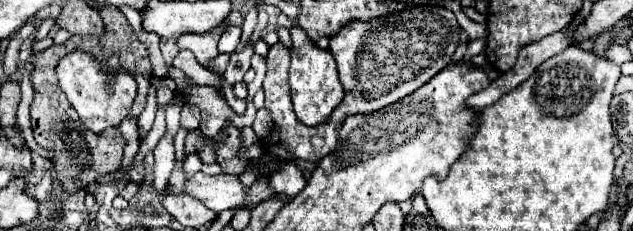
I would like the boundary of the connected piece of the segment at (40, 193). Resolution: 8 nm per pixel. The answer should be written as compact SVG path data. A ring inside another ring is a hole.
M45 177L45 181L37 183L37 187L25 187L29 195L35 195L39 201L49 201L49 191L51 191L51 177Z

